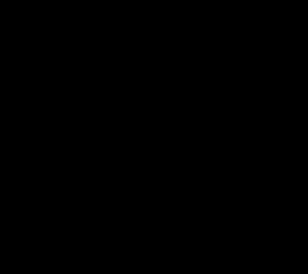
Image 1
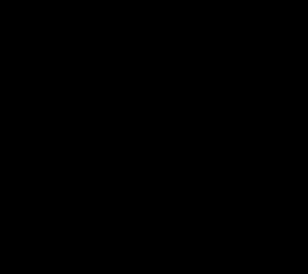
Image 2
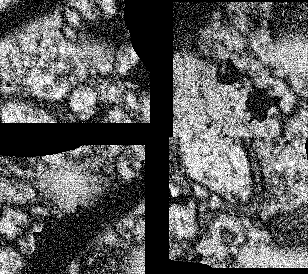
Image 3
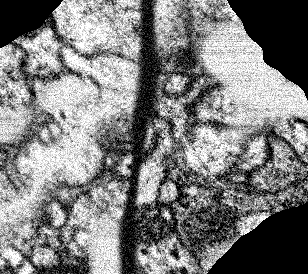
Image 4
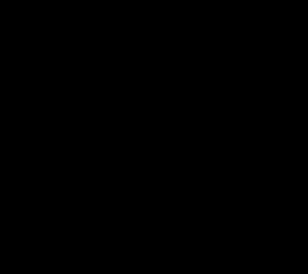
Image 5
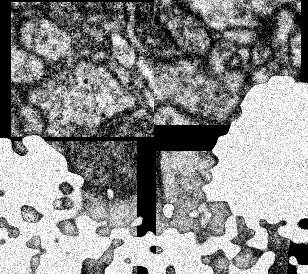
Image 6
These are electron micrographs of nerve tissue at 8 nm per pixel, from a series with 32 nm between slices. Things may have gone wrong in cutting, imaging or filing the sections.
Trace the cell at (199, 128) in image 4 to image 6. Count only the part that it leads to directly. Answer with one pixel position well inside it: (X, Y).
(45, 37)

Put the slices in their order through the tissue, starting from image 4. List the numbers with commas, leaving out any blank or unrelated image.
4, 3, 6

